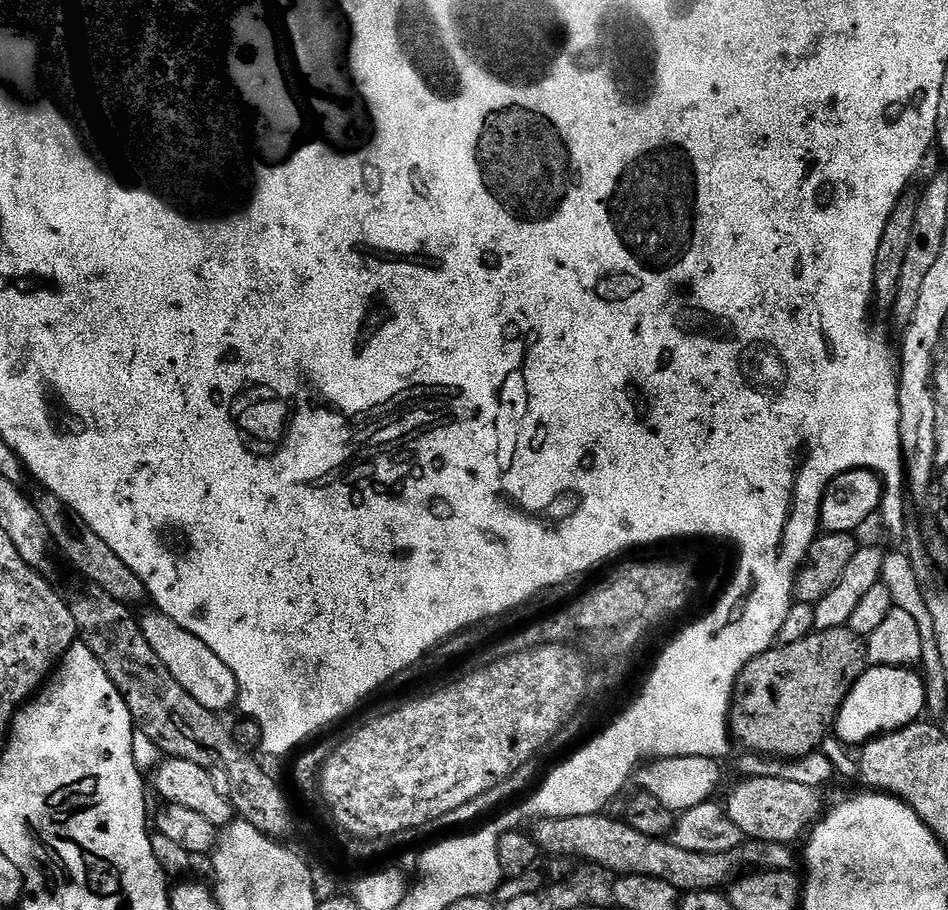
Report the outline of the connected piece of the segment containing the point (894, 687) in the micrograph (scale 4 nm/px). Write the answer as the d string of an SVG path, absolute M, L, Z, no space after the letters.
M869 667L856 679L836 716L834 736L844 744L863 746L878 736L917 723L925 715L924 681L919 671L907 668Z

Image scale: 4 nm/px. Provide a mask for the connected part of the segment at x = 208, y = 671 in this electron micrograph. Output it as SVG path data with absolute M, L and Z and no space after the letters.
M155 610L149 612L145 620L139 621L140 630L146 642L150 642L150 650L154 650L154 654L158 654L158 659L162 661L162 666L170 670L174 682L178 682L178 686L182 686L182 690L186 690L186 694L190 694L190 698L198 702L198 706L206 706L206 710L224 714L227 708L235 709L240 691L230 666L226 666L226 662L222 662L222 658L218 658L218 654L214 654L214 650L210 650L210 646L206 646L202 638L194 638L190 630L182 630L182 626L174 622L174 618L163 616Z

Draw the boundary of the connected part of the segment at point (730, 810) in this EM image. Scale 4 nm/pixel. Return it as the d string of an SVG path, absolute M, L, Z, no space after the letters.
M750 777L741 779L738 783L740 784L734 785L732 793L728 796L726 811L730 822L734 822L734 826L738 826L738 830L742 830L742 834L749 841L761 840L771 844L795 845L795 840L800 835L801 839L811 829L826 808L824 792L814 786L802 786L801 783L786 782L785 779L766 777Z

